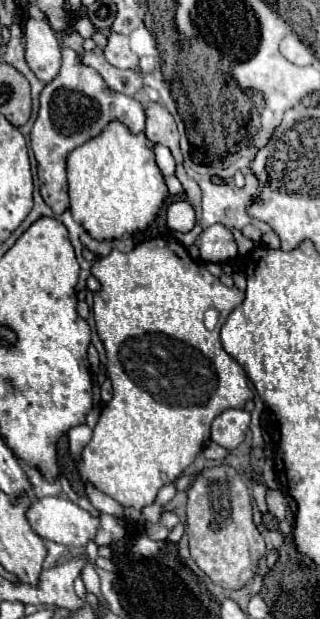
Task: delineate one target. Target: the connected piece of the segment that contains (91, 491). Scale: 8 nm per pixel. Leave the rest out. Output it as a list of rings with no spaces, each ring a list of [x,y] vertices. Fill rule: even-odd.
[[[87,484],[87,498],[91,500],[91,504],[93,504],[99,512],[111,514],[111,516],[117,516],[117,518],[123,516],[123,510],[125,510],[125,508],[123,508],[121,504],[117,504],[113,498],[109,498],[109,496],[101,494],[99,490],[95,490],[91,484]]]

